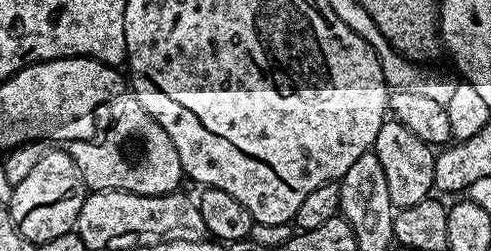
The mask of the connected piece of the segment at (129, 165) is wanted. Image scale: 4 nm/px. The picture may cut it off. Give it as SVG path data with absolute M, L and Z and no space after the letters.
M133 97L123 105L115 115L115 124L104 135L102 132L96 138L78 139L66 144L67 156L73 165L77 165L77 173L81 173L88 192L124 191L130 195L170 195L178 192L179 182L184 182L185 176L181 157L177 157L177 148L173 146L173 141L169 141L169 133L165 133L165 129L161 129L161 125L157 125L157 121L153 121L153 117L149 117L149 113L145 113L143 106Z

